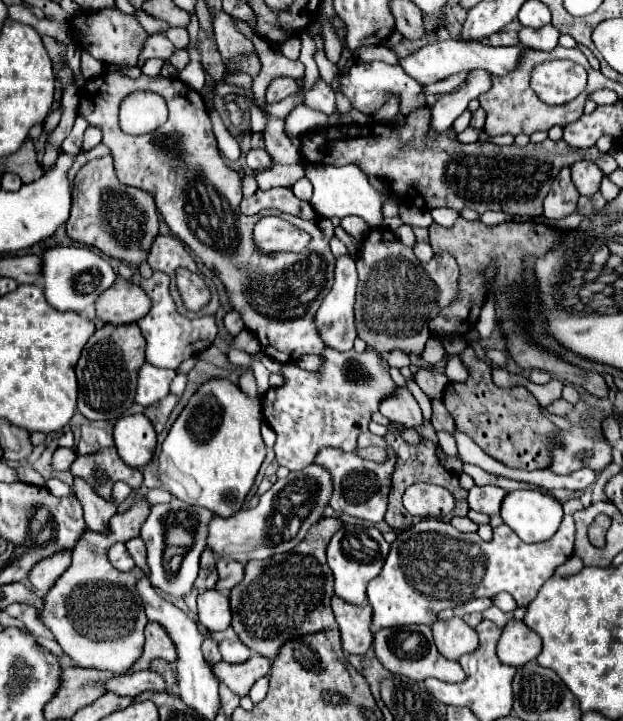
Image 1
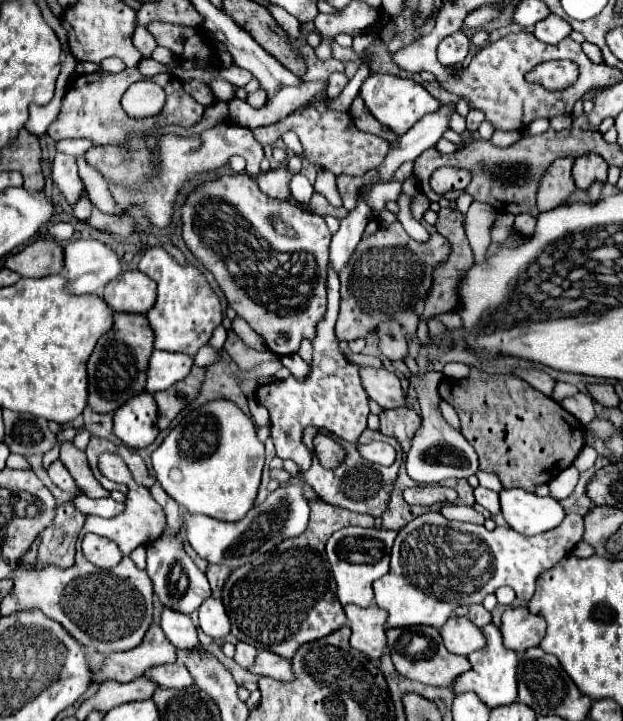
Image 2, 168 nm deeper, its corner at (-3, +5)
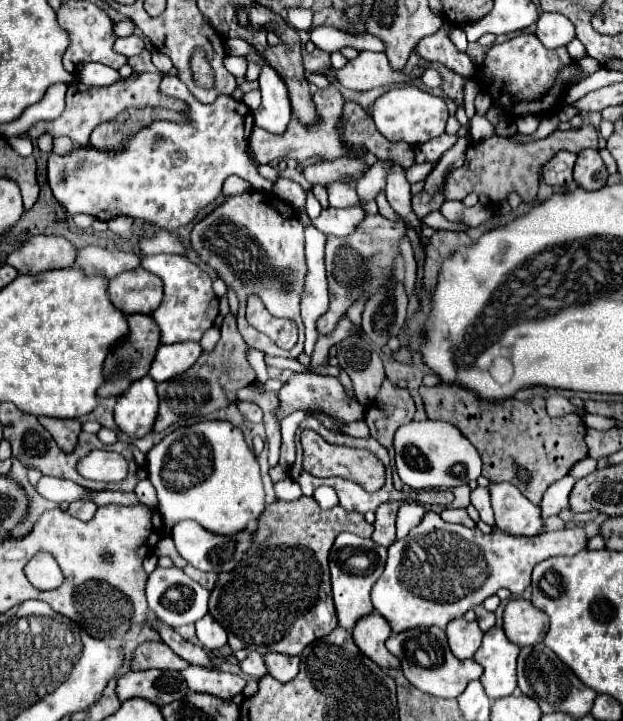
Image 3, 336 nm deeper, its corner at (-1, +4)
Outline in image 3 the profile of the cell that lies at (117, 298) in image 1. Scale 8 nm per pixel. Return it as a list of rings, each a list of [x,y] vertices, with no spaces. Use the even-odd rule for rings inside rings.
[[[145,269],[125,271],[109,281],[109,299],[121,313],[151,315],[163,299],[163,283]]]

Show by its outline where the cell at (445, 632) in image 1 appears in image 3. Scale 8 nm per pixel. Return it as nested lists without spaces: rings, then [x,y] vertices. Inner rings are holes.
[[[463,617],[453,619],[447,623],[445,633],[449,639],[449,647],[457,659],[471,659],[475,655],[475,651],[481,647],[483,631],[479,629],[479,625],[475,621],[469,623]]]

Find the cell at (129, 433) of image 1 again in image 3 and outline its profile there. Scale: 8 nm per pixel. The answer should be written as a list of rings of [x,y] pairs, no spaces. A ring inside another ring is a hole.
[[[147,375],[135,381],[117,399],[115,423],[125,435],[141,439],[153,429],[155,417],[157,417],[157,391],[155,381]]]

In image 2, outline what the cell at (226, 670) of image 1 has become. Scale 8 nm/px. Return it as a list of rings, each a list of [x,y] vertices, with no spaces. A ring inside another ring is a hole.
[[[265,650],[257,654],[257,660],[255,660],[255,666],[251,668],[251,672],[259,674],[259,676],[271,676],[281,682],[289,682],[295,678],[293,670],[291,670],[291,660],[281,658],[273,652],[265,652]]]

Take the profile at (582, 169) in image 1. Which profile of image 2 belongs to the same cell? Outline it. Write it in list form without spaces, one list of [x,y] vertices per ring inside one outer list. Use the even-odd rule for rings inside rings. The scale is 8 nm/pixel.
[[[585,154],[575,160],[573,164],[573,180],[575,186],[587,190],[593,182],[607,182],[607,162],[601,160],[597,154]]]

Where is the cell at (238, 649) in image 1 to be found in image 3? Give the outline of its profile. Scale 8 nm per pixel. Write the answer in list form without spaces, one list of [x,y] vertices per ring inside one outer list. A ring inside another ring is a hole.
[[[249,651],[249,655],[243,661],[239,661],[239,667],[241,667],[241,671],[245,675],[251,675],[255,679],[261,679],[267,673],[267,667],[263,663],[263,657],[257,651]]]

